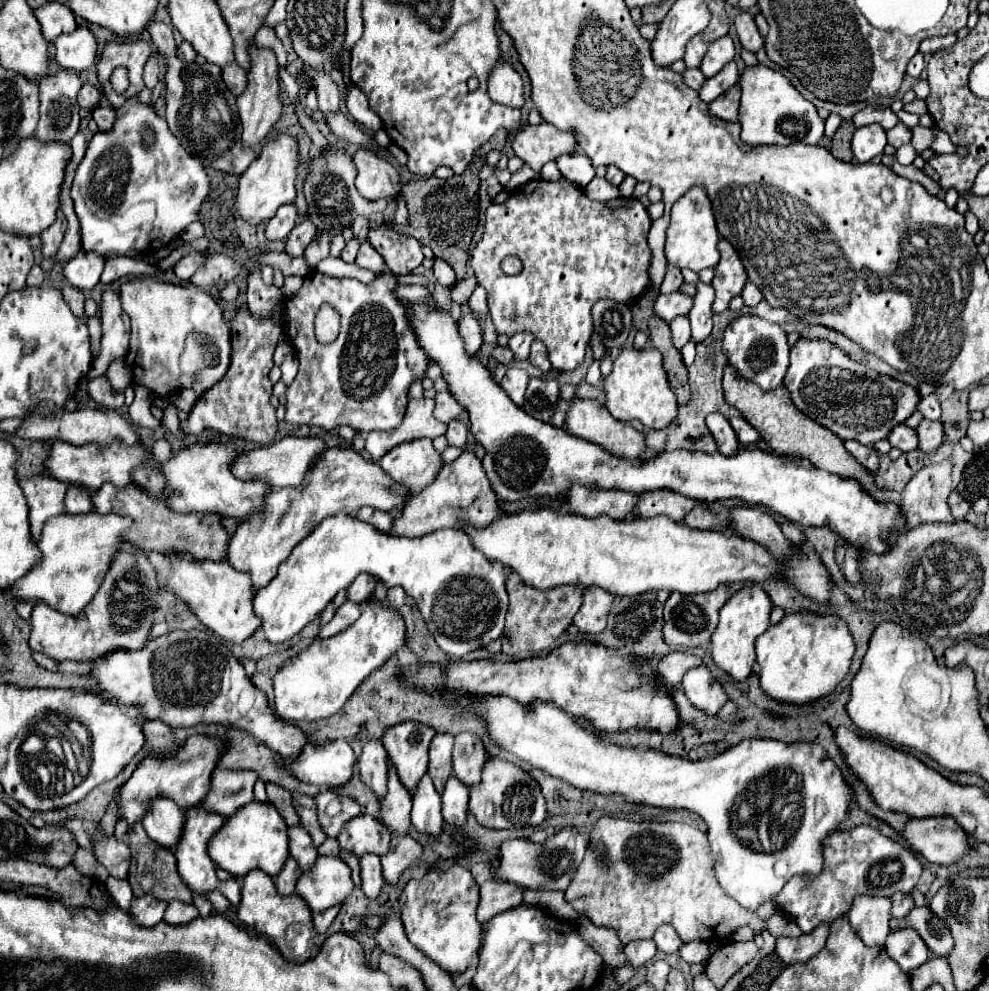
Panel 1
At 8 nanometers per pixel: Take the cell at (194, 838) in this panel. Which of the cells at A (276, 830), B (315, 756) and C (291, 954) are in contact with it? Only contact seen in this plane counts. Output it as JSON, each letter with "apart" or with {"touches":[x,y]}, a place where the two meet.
{"A":{"touches":[209,840]},"B":"apart","C":{"touches":[240,893]}}

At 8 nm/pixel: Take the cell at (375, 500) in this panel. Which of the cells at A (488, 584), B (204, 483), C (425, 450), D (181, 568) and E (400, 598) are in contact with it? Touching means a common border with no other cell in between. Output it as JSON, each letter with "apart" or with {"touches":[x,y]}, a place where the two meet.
{"A":{"touches":[300,541]},"B":{"touches":[260,509]},"C":{"touches":[393,479]},"D":{"touches":[243,570]},"E":"apart"}

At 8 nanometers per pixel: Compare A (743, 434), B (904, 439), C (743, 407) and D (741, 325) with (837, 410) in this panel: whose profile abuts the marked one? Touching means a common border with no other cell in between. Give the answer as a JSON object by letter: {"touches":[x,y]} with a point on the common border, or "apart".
{"A":"apart","B":{"touches":[893,428]},"C":{"touches":[810,417]},"D":{"touches":[788,365]}}

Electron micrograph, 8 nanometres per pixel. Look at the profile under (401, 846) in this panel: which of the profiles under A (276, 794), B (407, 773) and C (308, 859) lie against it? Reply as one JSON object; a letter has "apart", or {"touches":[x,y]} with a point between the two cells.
{"A":"apart","B":"apart","C":"apart"}

